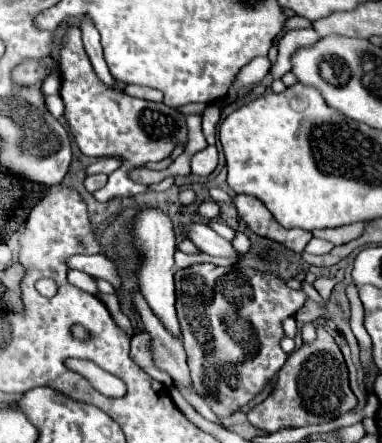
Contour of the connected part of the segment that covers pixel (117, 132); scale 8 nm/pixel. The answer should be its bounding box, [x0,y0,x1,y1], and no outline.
[61,28,187,202]

